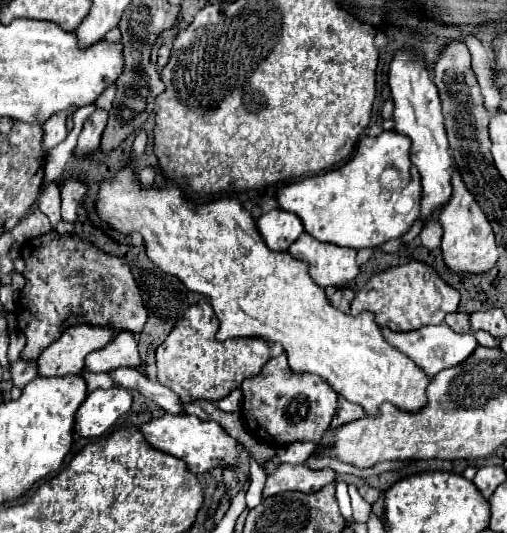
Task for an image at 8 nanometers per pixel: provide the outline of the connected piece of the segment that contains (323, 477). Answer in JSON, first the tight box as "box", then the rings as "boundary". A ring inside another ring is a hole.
{"box":[263,463,335,497],"boundary":[[[281,463],[271,475],[267,475],[267,483],[263,489],[263,497],[277,495],[283,491],[301,491],[301,493],[313,493],[325,487],[327,483],[335,481],[335,471],[325,469],[309,469],[305,463],[291,465]]]}

